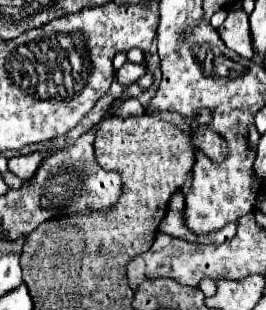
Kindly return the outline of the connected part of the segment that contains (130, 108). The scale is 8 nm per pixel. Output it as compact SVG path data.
M130 98L130 100L124 100L116 110L112 110L108 116L122 116L122 118L130 118L130 116L140 116L144 114L144 108L138 100Z

